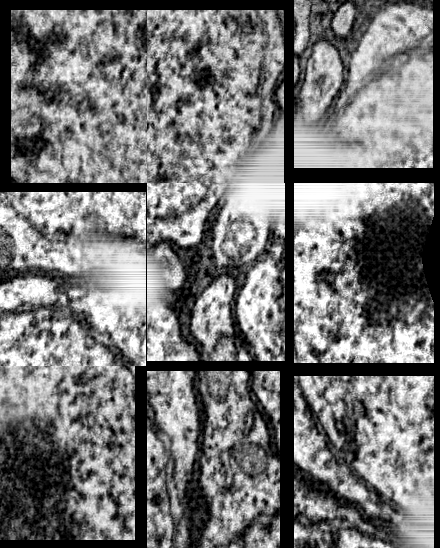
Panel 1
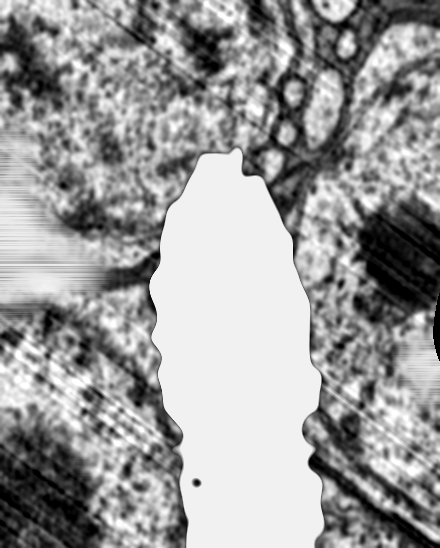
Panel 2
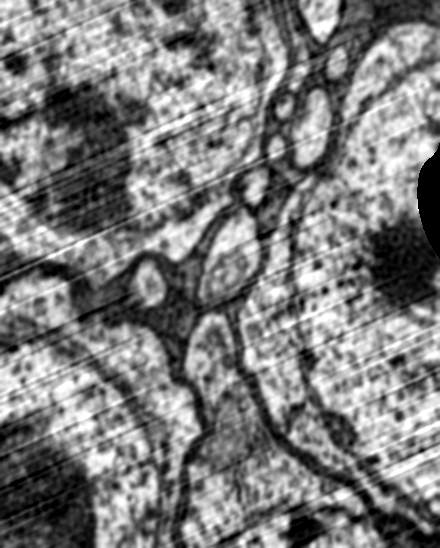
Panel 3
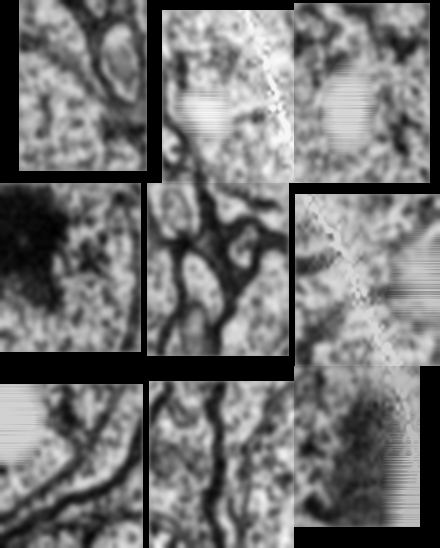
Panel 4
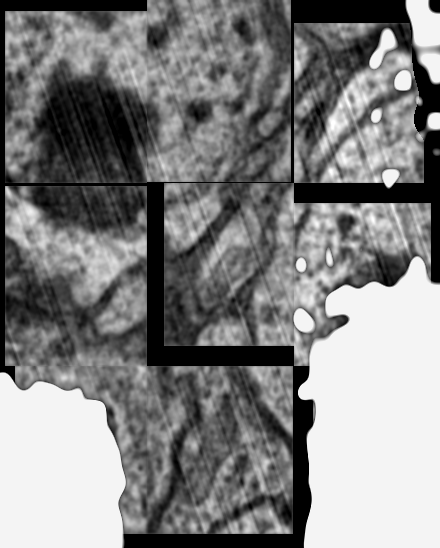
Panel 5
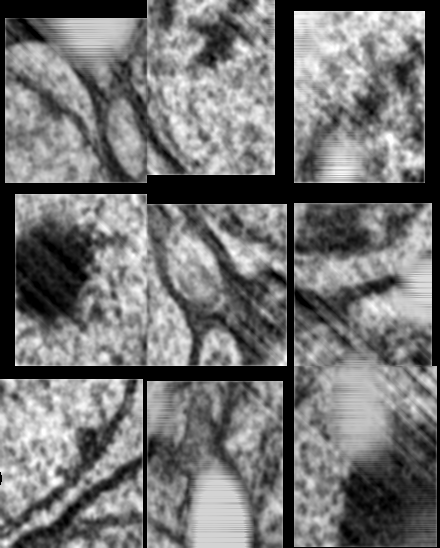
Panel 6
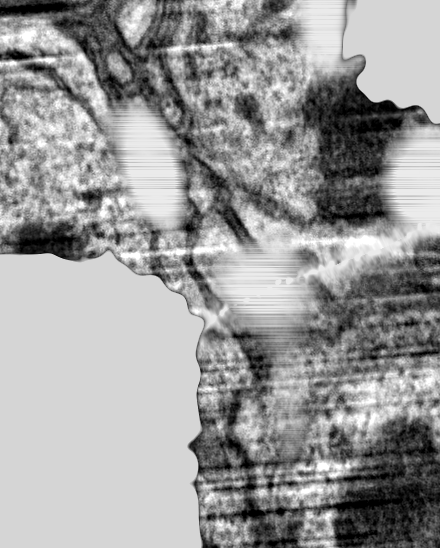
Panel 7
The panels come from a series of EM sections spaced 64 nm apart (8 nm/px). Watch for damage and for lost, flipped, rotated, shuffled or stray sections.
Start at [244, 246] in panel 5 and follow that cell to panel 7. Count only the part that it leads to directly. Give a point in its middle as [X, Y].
[216, 238]

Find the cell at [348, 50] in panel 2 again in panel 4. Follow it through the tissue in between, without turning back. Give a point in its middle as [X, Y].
[93, 0]

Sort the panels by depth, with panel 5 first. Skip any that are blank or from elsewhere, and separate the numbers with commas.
5, 7, 3, 6, 2, 1, 4

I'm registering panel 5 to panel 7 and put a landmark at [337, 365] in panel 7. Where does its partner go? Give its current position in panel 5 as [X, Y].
[98, 364]

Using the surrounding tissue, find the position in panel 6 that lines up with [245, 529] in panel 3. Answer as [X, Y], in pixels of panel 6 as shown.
[183, 544]

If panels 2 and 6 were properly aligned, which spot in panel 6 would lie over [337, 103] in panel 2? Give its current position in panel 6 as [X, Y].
[107, 121]

